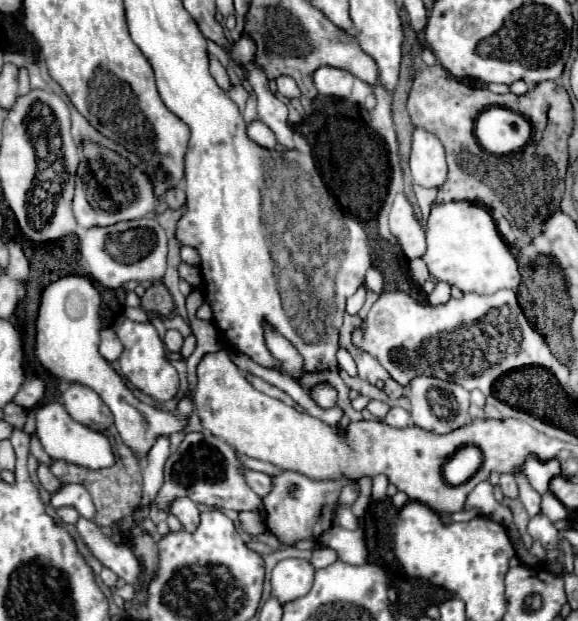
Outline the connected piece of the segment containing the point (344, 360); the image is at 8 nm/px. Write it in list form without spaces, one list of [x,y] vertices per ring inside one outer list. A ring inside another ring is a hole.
[[[339,347],[337,352],[337,360],[340,366],[342,366],[348,374],[357,373],[356,364],[346,349]]]

